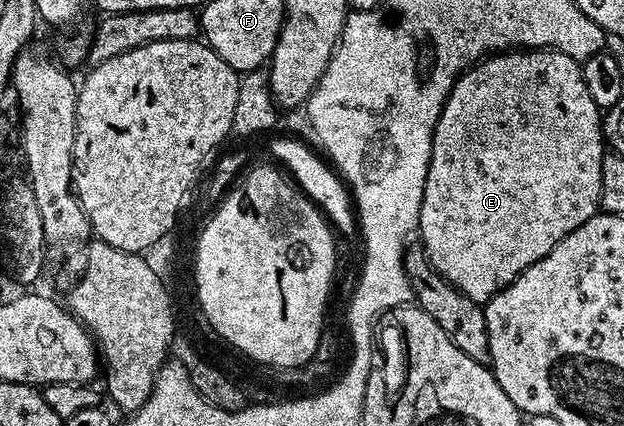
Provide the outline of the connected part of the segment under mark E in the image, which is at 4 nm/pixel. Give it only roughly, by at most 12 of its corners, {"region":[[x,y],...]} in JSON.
{"region":[[580,63],[456,80],[417,233],[487,303],[599,213]]}

